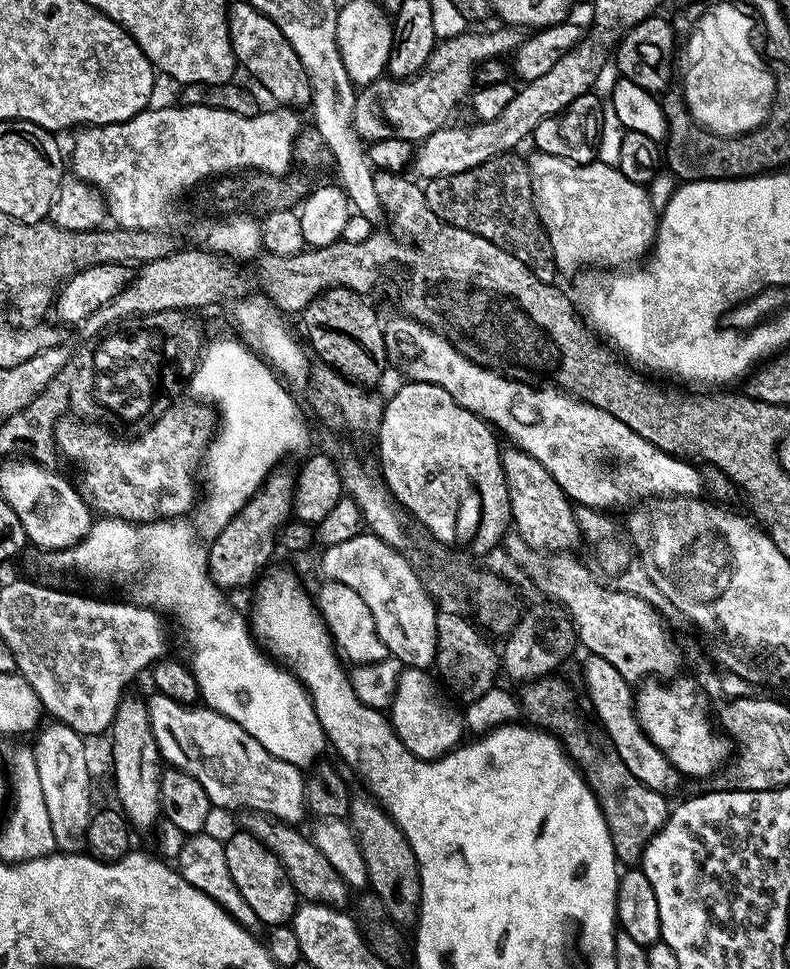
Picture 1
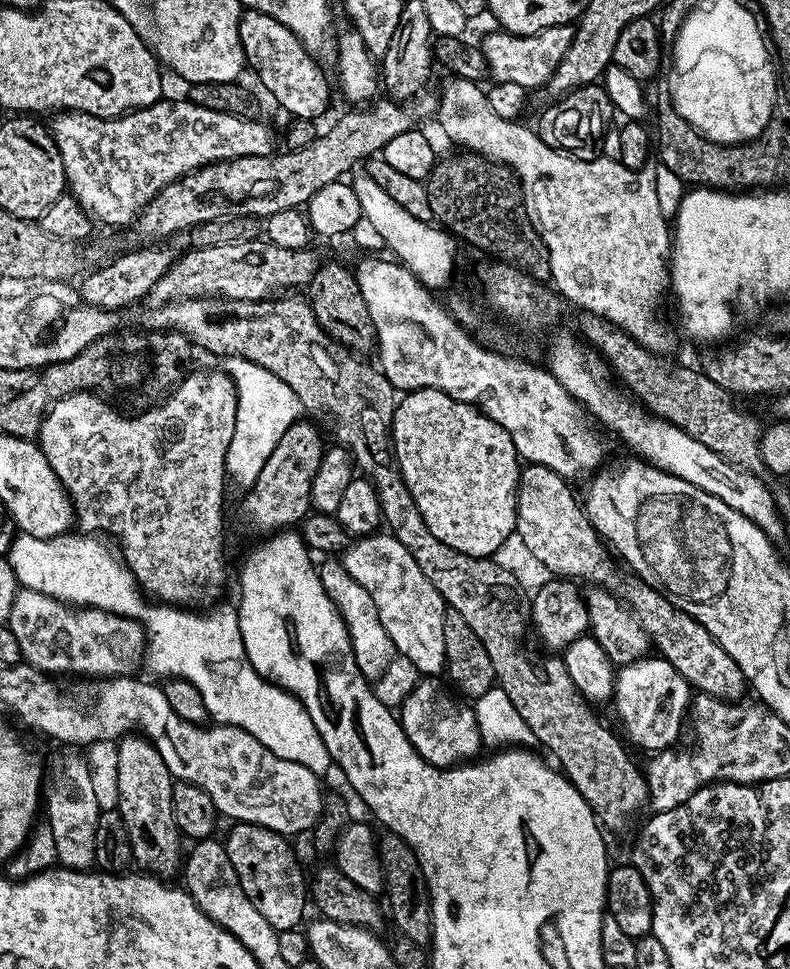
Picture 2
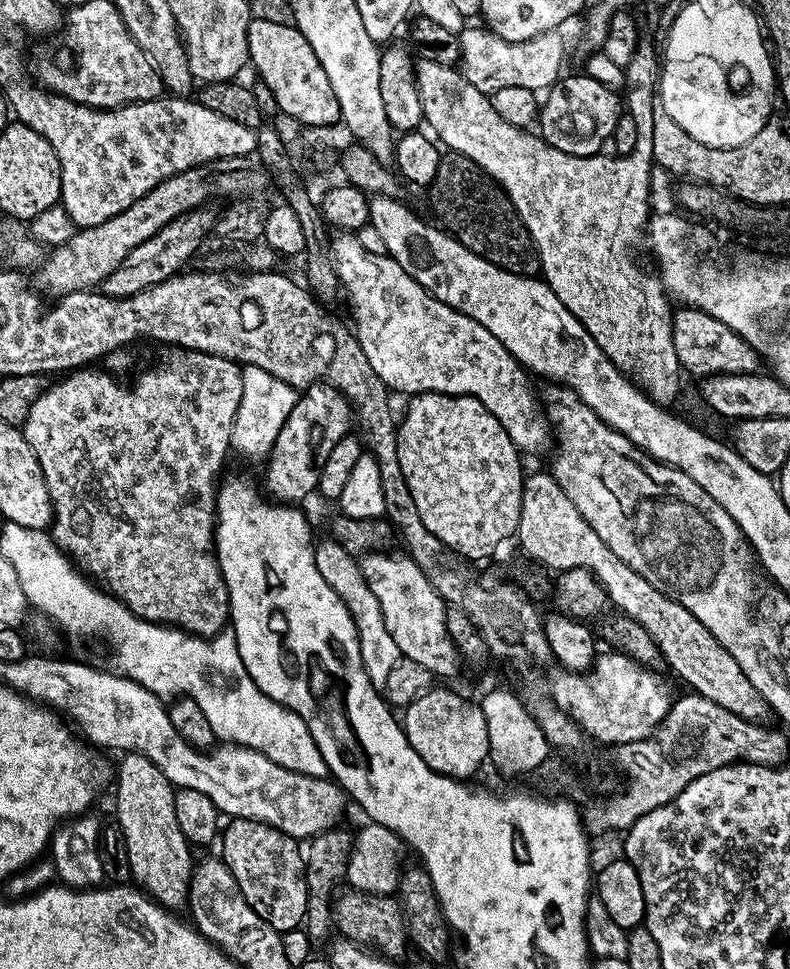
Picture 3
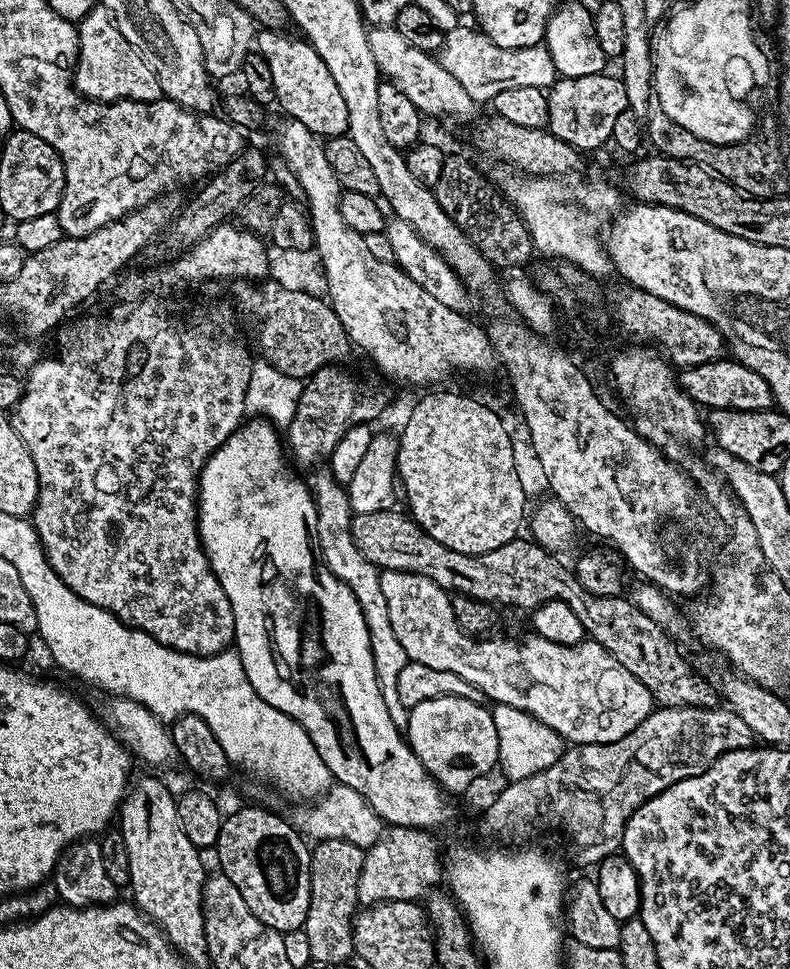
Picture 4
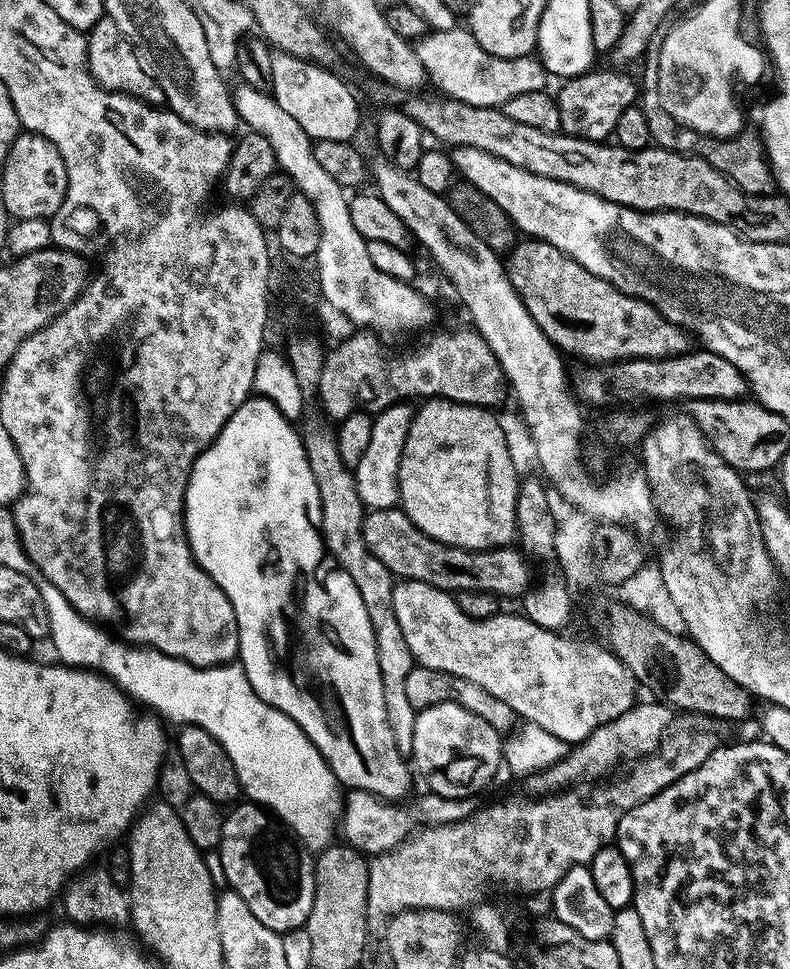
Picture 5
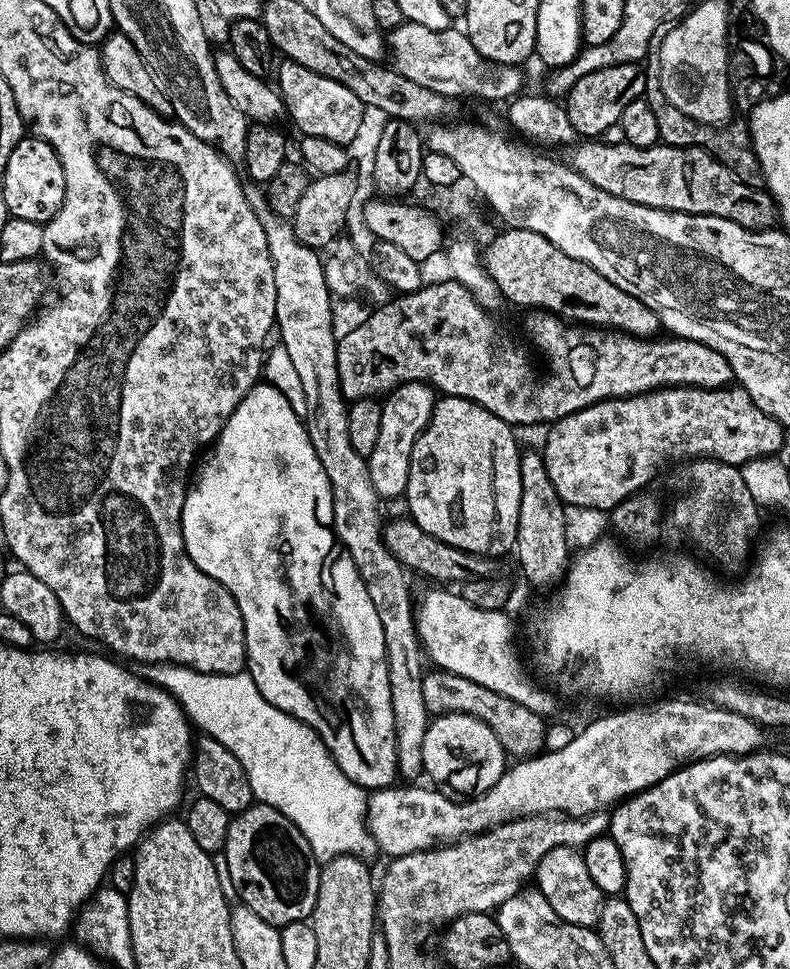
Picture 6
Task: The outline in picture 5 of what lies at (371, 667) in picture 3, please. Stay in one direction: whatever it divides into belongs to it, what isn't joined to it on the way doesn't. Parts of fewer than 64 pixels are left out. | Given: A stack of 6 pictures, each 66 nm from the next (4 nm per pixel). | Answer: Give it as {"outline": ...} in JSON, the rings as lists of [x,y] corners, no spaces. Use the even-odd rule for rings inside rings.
{"outline":[[[312,424],[308,429],[303,429],[302,439],[310,470],[314,470],[314,478],[318,482],[318,527],[322,533],[324,547],[330,553],[331,559],[333,556],[340,563],[337,565],[342,571],[350,574],[354,586],[358,586],[358,594],[362,594],[362,602],[366,602],[366,614],[370,614],[370,626],[374,630],[378,650],[386,718],[390,722],[390,730],[394,734],[398,750],[405,754],[411,753],[418,709],[410,704],[406,695],[406,678],[414,667],[414,661],[410,646],[406,646],[406,638],[402,635],[402,626],[398,626],[398,617],[394,612],[394,575],[370,552],[363,541],[366,509],[358,498],[353,469],[346,462],[342,462],[342,454],[338,454],[335,431],[331,427],[328,429],[324,424]]]}

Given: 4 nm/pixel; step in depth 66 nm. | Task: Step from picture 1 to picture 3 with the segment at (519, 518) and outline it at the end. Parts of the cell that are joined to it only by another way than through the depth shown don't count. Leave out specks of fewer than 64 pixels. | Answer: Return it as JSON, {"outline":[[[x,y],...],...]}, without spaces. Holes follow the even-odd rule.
{"outline":[[[541,470],[525,477],[518,539],[523,554],[525,552],[530,559],[548,568],[556,568],[557,573],[571,568],[585,568],[592,573],[604,587],[604,595],[611,607],[613,604],[616,610],[642,625],[658,646],[663,663],[668,663],[676,671],[677,678],[692,687],[689,689],[695,695],[710,698],[710,702],[722,706],[722,710],[730,710],[730,714],[738,714],[738,718],[746,718],[755,724],[767,721],[767,716],[770,716],[767,702],[758,690],[754,690],[754,682],[742,674],[742,666],[734,662],[718,638],[714,638],[714,634],[710,634],[710,630],[706,630],[706,626],[702,626],[702,622],[698,622],[698,618],[694,618],[685,606],[656,590],[626,562],[622,562],[598,538],[590,522],[582,518],[574,503],[547,471]]]}

